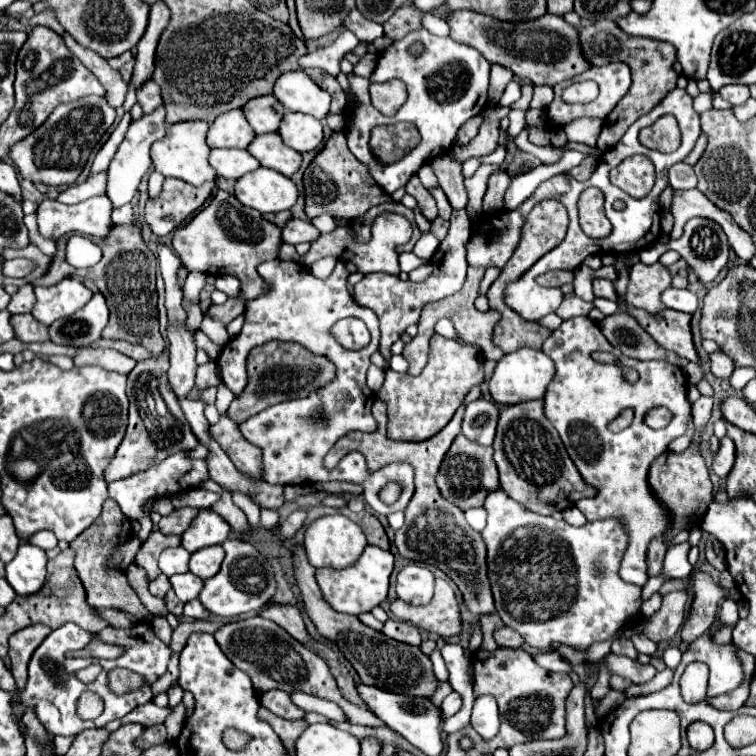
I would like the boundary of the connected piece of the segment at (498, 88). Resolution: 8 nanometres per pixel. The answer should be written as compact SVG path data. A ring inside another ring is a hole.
M492 65L490 69L490 89L488 89L488 105L496 105L504 87L508 85L508 81L514 79L514 73L504 69L502 65Z

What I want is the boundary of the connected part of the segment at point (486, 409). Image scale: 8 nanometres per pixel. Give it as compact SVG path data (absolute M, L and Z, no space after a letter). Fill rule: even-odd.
M476 399L466 405L462 419L462 435L478 445L492 445L498 421L498 405L486 399Z

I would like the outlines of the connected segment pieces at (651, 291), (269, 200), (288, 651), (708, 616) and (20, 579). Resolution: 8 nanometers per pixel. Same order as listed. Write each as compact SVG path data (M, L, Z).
M636 263L630 269L630 287L628 287L628 301L634 307L646 309L650 313L658 313L664 309L660 301L660 293L670 287L670 273L660 263L644 265Z
M258 167L236 181L234 197L260 213L278 213L296 203L298 189L292 179L284 177L282 173Z
M260 615L250 617L250 619L240 619L240 621L222 625L214 633L214 639L220 645L222 653L238 669L242 669L244 673L250 675L256 691L260 691L260 693L266 693L270 689L280 689L280 691L286 691L286 693L304 691L304 693L310 693L310 695L316 695L316 697L322 697L322 699L338 703L344 709L344 713L348 715L350 723L372 727L372 729L384 727L384 723L374 713L370 713L368 709L356 707L350 701L346 701L342 697L342 693L340 693L340 689L338 689L338 685L336 685L330 669L328 669L328 665L326 665L326 661L320 659L310 649L306 649L296 639L292 639L276 623L272 623L272 621L268 621L268 619L260 617Z
M696 571L688 577L688 585L692 587L692 607L686 617L686 623L682 627L682 639L692 643L696 637L704 633L704 629L710 629L716 621L720 603L724 599L740 601L738 591L724 591L706 571Z
M22 543L16 557L6 565L6 581L18 595L32 595L44 585L46 553L32 545Z

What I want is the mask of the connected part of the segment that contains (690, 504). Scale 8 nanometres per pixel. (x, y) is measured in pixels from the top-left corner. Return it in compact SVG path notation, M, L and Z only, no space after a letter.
M688 447L684 453L672 453L672 451L662 453L652 463L648 481L650 481L650 487L654 489L654 493L672 511L673 519L672 529L664 534L664 537L654 539L648 547L648 573L650 573L650 577L658 577L658 575L662 575L664 553L668 550L667 542L686 528L688 519L698 519L700 521L714 497L712 497L712 483L710 483L710 477L708 477L708 467L706 467L698 447Z

